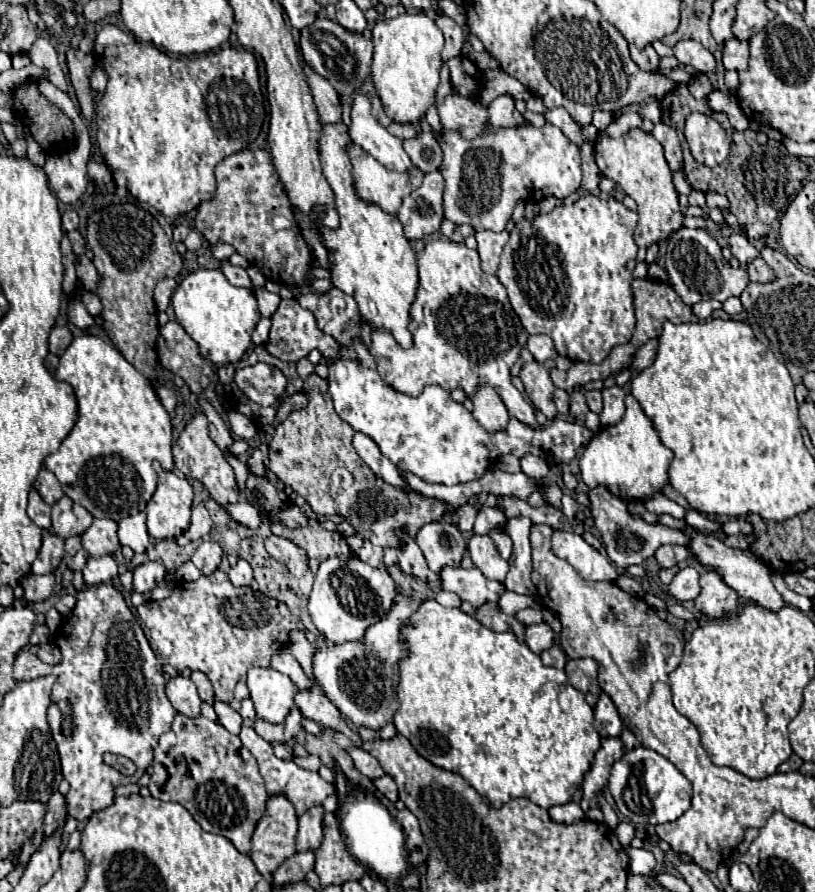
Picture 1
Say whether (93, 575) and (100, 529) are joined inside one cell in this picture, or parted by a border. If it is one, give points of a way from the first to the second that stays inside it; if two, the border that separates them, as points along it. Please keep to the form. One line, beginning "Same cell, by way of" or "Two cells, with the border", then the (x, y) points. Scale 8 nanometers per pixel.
Two cells, with the border (89, 558), (103, 557), (104, 555), (111, 555), (113, 557), (116, 557)

